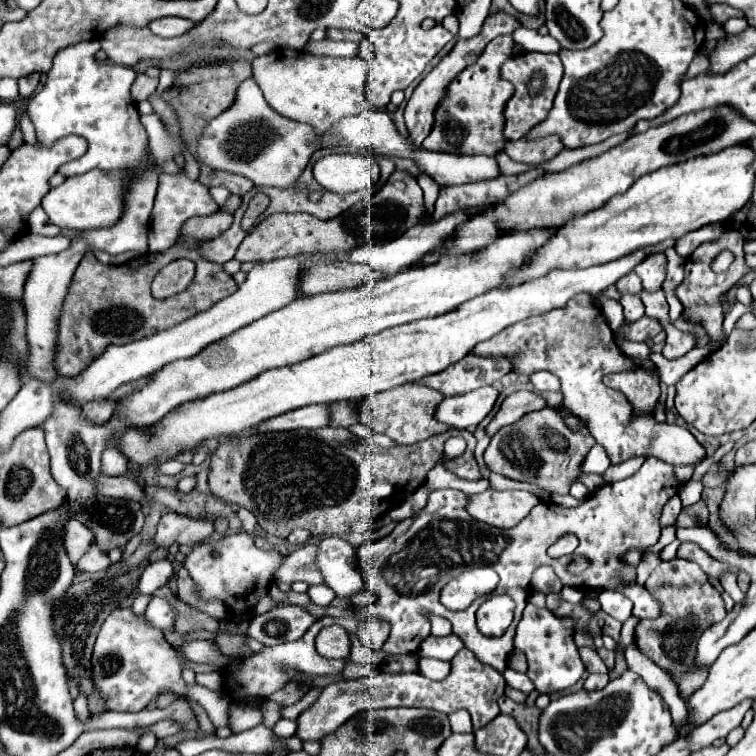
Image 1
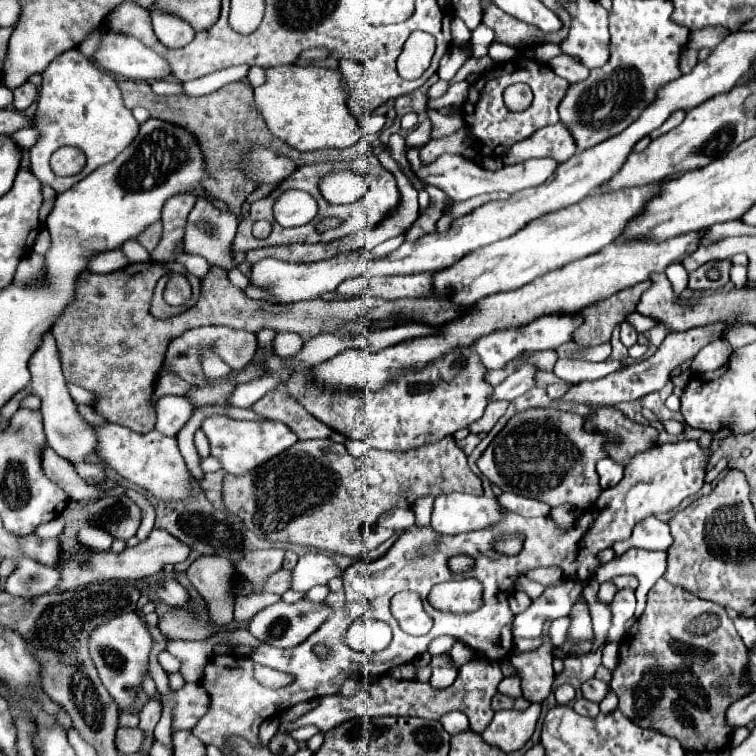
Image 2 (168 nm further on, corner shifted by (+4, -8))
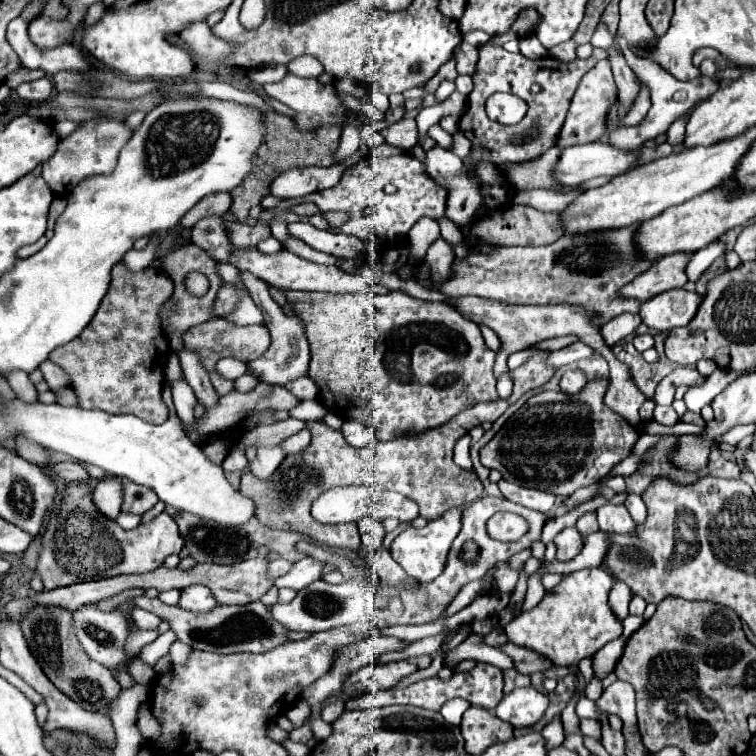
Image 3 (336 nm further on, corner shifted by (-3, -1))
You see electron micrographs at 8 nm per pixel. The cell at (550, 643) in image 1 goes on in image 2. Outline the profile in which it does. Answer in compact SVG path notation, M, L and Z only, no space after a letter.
M570 580L547 588L539 598L532 601L526 612L514 618L514 638L538 638L541 636L544 621L568 615L581 595L582 586Z

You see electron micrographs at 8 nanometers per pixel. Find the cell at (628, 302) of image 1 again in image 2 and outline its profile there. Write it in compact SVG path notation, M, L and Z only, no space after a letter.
M624 320L620 324L620 340L622 340L622 344L628 348L628 346L632 346L636 342L636 338L638 338L638 332L634 330L634 326L630 322Z

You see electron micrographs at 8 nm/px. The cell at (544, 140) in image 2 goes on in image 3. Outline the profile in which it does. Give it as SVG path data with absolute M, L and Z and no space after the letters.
M599 61L581 79L581 85L579 85L579 89L571 101L571 109L567 113L567 119L565 119L565 125L561 129L557 145L559 147L571 147L571 145L579 145L579 143L599 141L607 133L607 115L615 103L617 103L617 87L613 81L611 65L609 65L609 61Z

